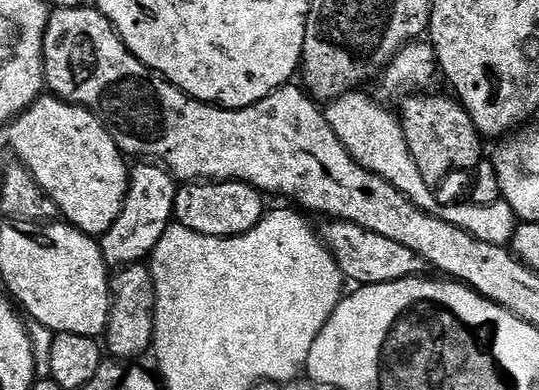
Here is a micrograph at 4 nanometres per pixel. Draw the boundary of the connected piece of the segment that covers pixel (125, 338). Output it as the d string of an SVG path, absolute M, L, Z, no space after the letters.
M146 263L128 264L127 267L118 269L110 277L111 309L107 319L105 333L105 352L108 357L119 362L135 362L138 356L143 356L152 351L155 342L155 279L151 277L150 267Z

